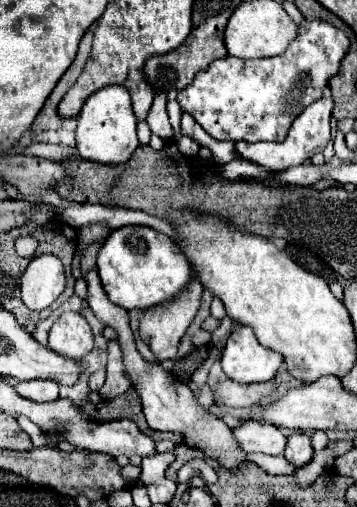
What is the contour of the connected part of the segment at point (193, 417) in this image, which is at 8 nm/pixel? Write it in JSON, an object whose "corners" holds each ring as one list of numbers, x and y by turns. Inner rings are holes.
{"corners":[[92,270,86,274,86,282,88,282,88,304,92,308,92,312,96,314,96,318,114,328,118,334,118,342,122,348,122,356,124,356,124,372,128,376,128,380,132,382,132,386,136,388,140,400,142,400,142,410,146,416,146,422,156,428,156,430,168,430,168,432,178,432,182,436,182,444,188,448,196,448,202,450,206,456,210,456,212,460,220,462,222,468,226,470,236,470,246,462,246,452,236,444,232,430,216,416,208,414,198,402,196,396,192,394,192,390,186,384,180,384,178,380,174,380,170,376,170,372,166,372,162,366,158,364,150,364,146,358,142,358,142,354,136,348,134,342,134,334,130,330,130,318,128,312,124,308,118,308,116,304,112,304,108,300,108,296,102,290,98,272]]}

